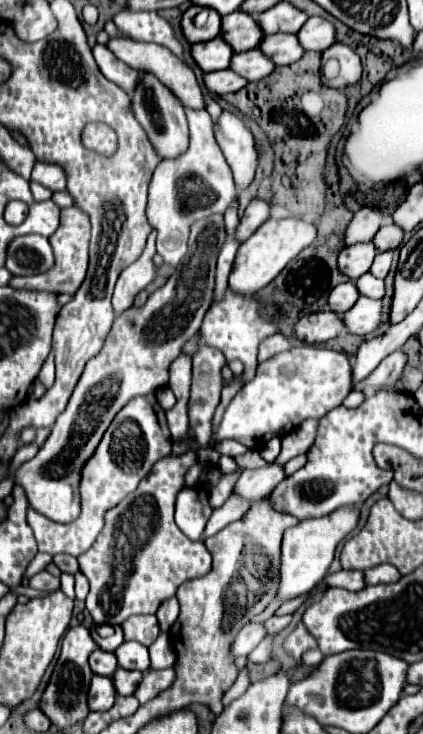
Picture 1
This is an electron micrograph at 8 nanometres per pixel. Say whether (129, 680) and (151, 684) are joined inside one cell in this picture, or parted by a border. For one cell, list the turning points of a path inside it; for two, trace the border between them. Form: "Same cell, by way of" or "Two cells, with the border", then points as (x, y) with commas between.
Two cells, with the border (134, 695), (136, 689), (140, 686), (140, 683), (144, 678), (143, 672)

